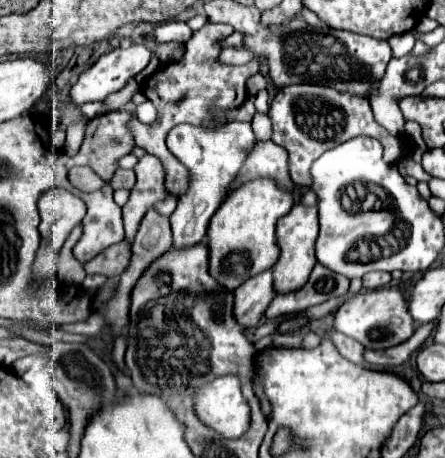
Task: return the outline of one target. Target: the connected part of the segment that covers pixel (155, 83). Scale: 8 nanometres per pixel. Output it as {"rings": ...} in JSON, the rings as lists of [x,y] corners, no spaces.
{"rings":[[[206,23],[202,29],[194,31],[192,37],[184,43],[184,55],[176,63],[168,63],[162,69],[158,69],[144,85],[144,95],[150,97],[154,107],[158,109],[158,119],[152,125],[140,123],[136,117],[130,119],[128,129],[132,131],[134,143],[142,147],[146,153],[156,155],[164,165],[164,187],[168,193],[182,195],[188,187],[188,171],[182,167],[182,163],[168,151],[166,147],[166,135],[168,131],[178,123],[190,123],[200,127],[212,127],[210,107],[220,109],[236,109],[246,101],[246,79],[260,73],[260,67],[268,65],[268,59],[264,55],[254,57],[254,61],[244,65],[228,65],[222,63],[218,57],[222,53],[222,41],[234,33],[234,27],[228,25],[214,25]]]}

